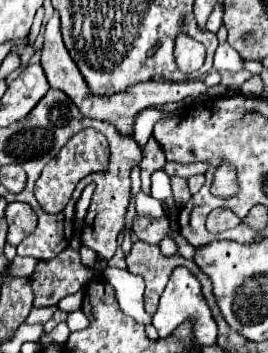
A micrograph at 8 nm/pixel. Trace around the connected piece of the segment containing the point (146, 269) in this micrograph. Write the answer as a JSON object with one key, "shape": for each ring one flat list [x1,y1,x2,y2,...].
{"shape":[[142,240,132,244,132,252,126,258,126,268,128,268,128,272,142,276,146,282,144,308,148,314,156,312,158,300,160,300,160,296,168,284,168,278,176,266,184,266,184,268,192,270,192,274,196,274,196,278,200,280,202,292,204,292,204,286,208,286,210,280,206,274,202,274,202,270,192,260,186,260,180,254,164,256,160,252,158,244,152,246,152,244,146,244]]}

